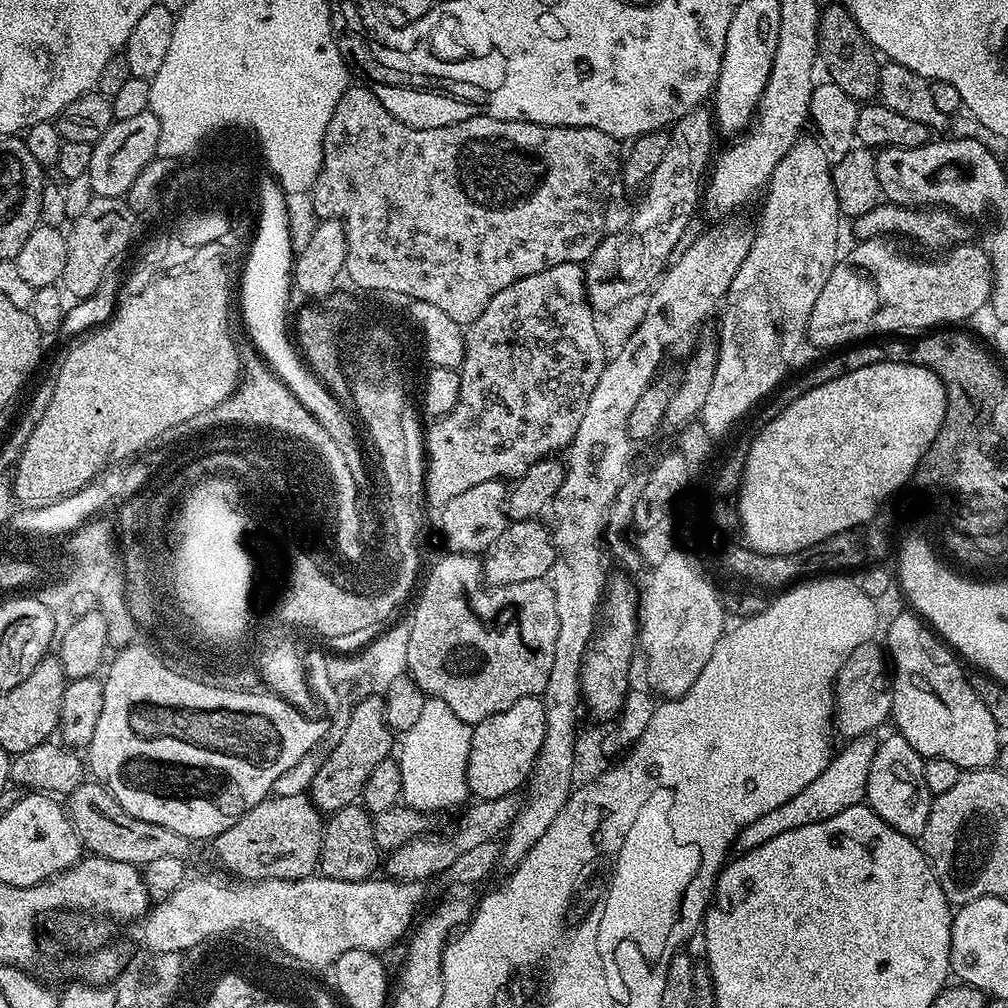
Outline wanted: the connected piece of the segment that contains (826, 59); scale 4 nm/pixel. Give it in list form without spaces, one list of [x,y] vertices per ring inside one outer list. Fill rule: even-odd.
[[[836,2],[823,9],[818,26],[818,60],[828,71],[827,79],[831,83],[842,86],[850,98],[857,102],[868,102],[873,99],[879,90],[879,74],[882,65],[878,50],[862,34],[862,26],[849,14],[843,3]]]

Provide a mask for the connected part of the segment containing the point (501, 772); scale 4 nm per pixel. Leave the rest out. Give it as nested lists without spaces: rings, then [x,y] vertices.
[[[523,696],[514,702],[514,706],[506,706],[506,710],[490,714],[486,719],[471,729],[472,741],[466,766],[469,793],[476,800],[493,800],[510,796],[525,787],[526,781],[532,774],[538,750],[542,746],[542,738],[546,734],[546,710],[540,696]]]

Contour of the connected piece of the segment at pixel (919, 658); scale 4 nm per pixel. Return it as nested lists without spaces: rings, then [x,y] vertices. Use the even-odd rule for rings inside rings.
[[[907,611],[889,622],[888,644],[886,643],[886,652],[894,669],[890,676],[890,720],[893,725],[896,723],[895,731],[902,738],[906,738],[906,742],[910,742],[910,746],[914,746],[914,750],[918,750],[918,754],[925,758],[947,758],[961,770],[993,767],[1000,755],[1001,729],[997,728],[994,718],[990,718],[990,710],[986,710],[982,698],[978,698],[978,694],[972,688],[970,676],[964,673],[965,665],[953,655],[949,645],[915,611]]]

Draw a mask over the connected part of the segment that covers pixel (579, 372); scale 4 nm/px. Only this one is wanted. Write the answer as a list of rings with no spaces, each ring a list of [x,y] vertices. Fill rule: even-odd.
[[[570,262],[530,274],[490,298],[486,310],[463,333],[465,354],[458,367],[458,402],[426,428],[424,494],[429,505],[443,506],[478,482],[515,481],[534,462],[567,449],[578,434],[586,402],[590,402],[606,363],[606,347],[596,319],[597,313],[588,302],[585,269]]]

